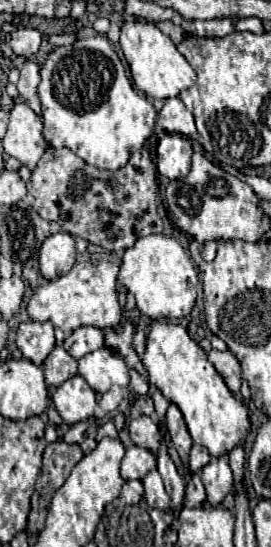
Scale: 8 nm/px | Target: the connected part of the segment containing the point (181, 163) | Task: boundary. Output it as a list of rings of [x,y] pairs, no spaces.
[[[166,133],[160,139],[156,153],[158,153],[156,167],[162,177],[174,181],[188,175],[190,159],[192,159],[192,143],[188,137]]]

